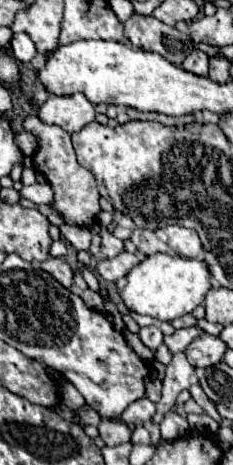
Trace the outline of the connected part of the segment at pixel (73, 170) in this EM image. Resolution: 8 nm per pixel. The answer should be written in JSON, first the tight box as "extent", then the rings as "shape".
{"extent":[24,116,100,226],"shape":[[[28,116],[24,120],[24,128],[26,132],[32,132],[34,136],[38,136],[38,150],[34,154],[34,166],[48,178],[50,186],[54,188],[54,202],[52,202],[54,208],[64,216],[66,224],[90,226],[100,212],[100,204],[98,204],[100,194],[96,190],[94,174],[78,164],[70,134],[62,130],[60,126],[44,124],[38,116]]]}

